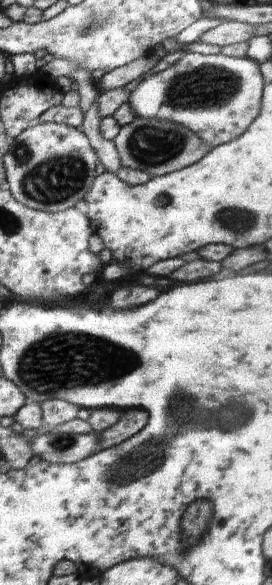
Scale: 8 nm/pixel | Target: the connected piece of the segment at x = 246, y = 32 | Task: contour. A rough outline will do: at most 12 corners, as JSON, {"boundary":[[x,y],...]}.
{"boundary":[[224,21],[196,41],[222,48],[256,37],[253,25]]}

